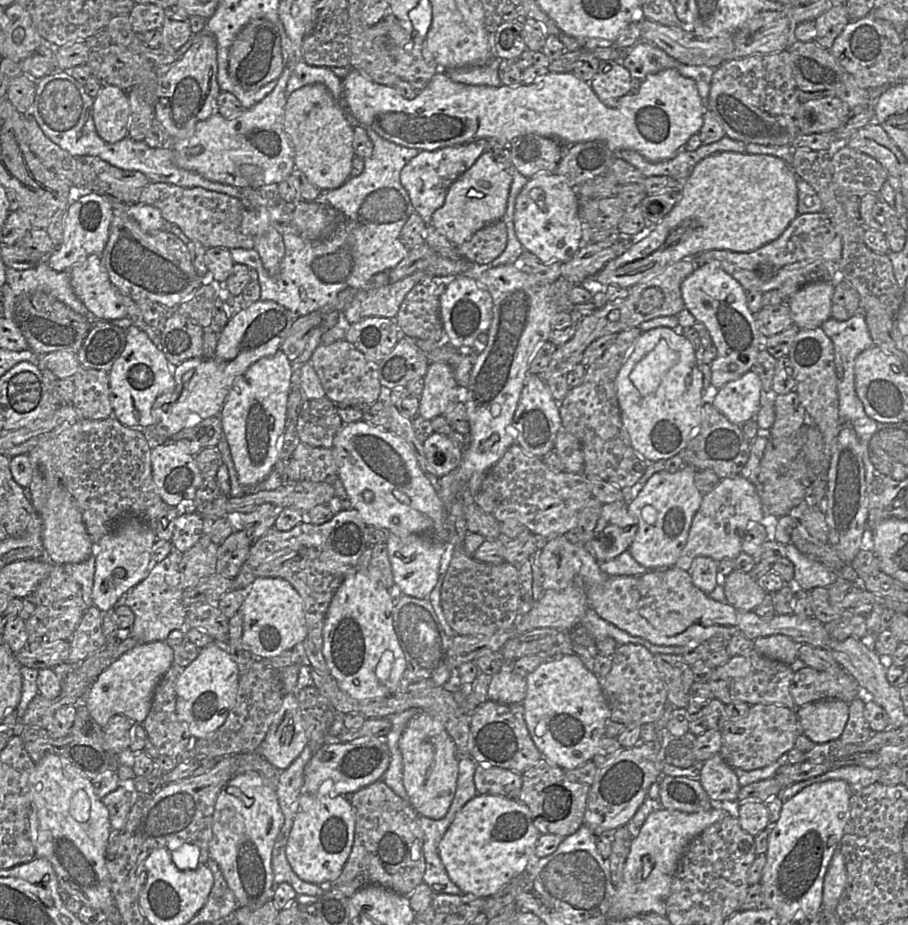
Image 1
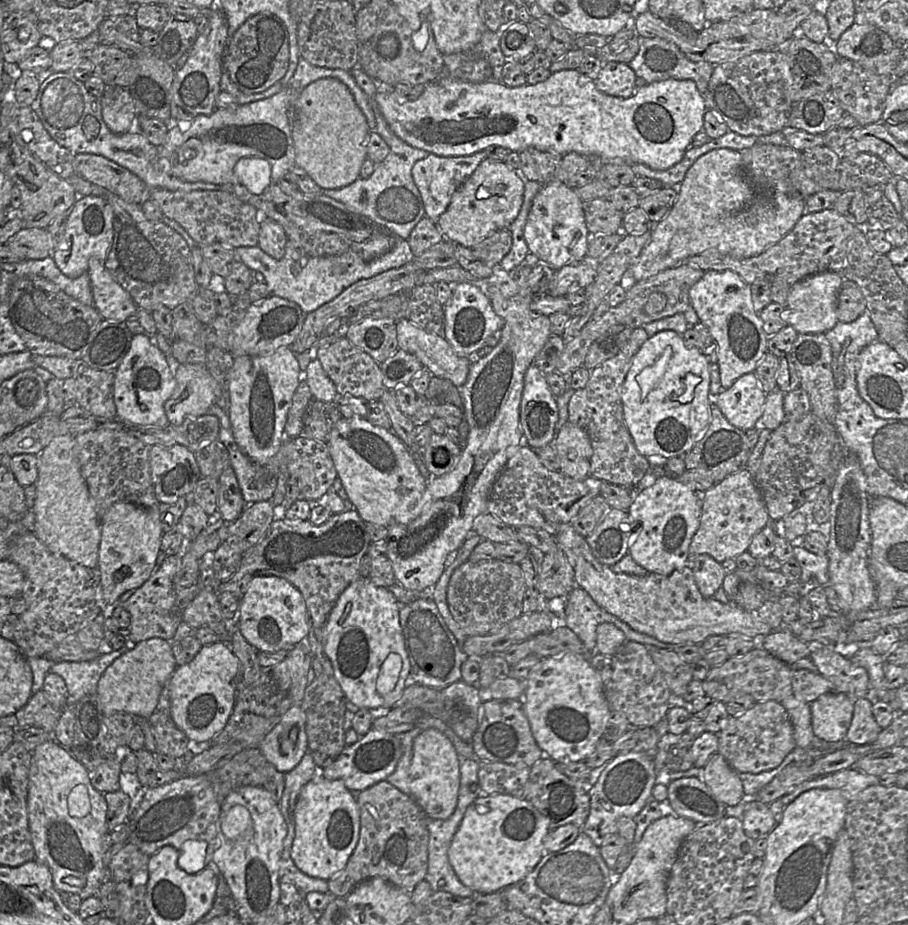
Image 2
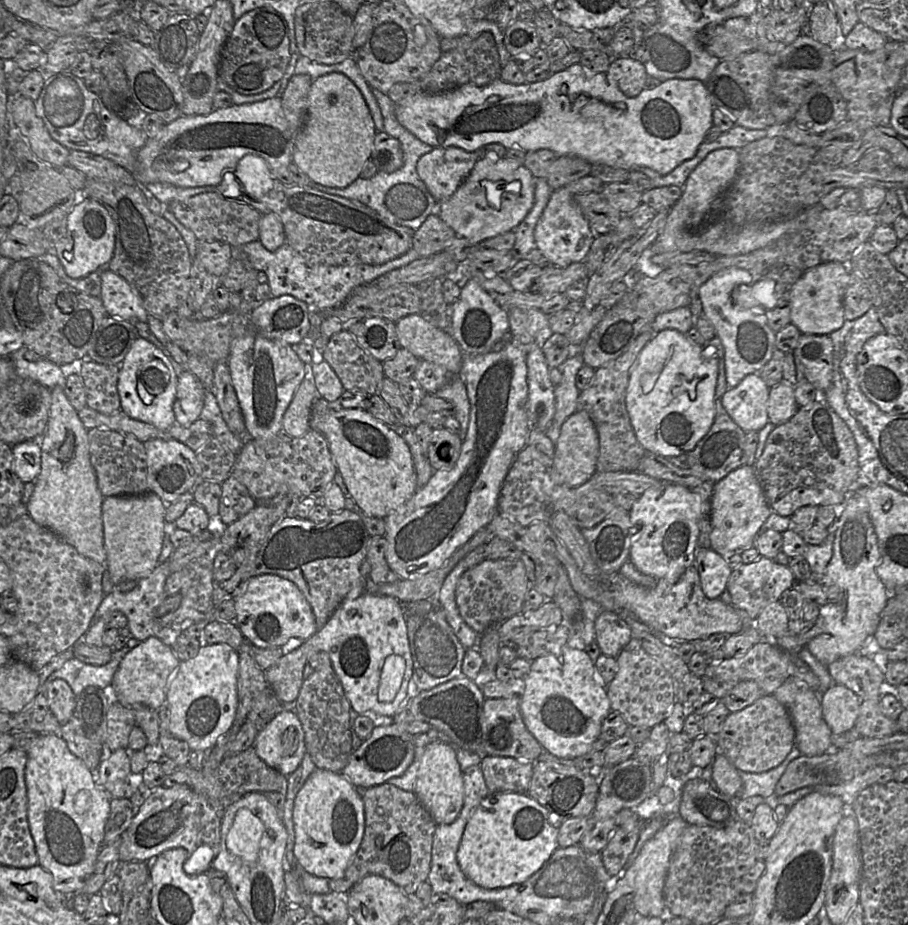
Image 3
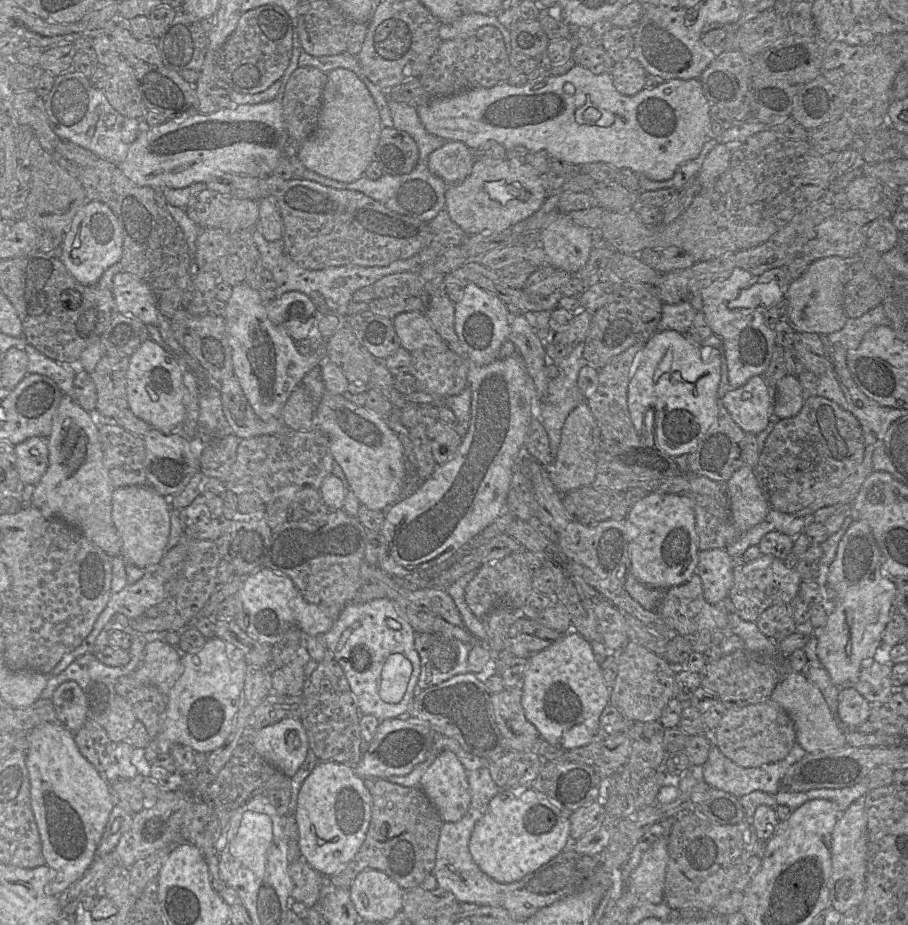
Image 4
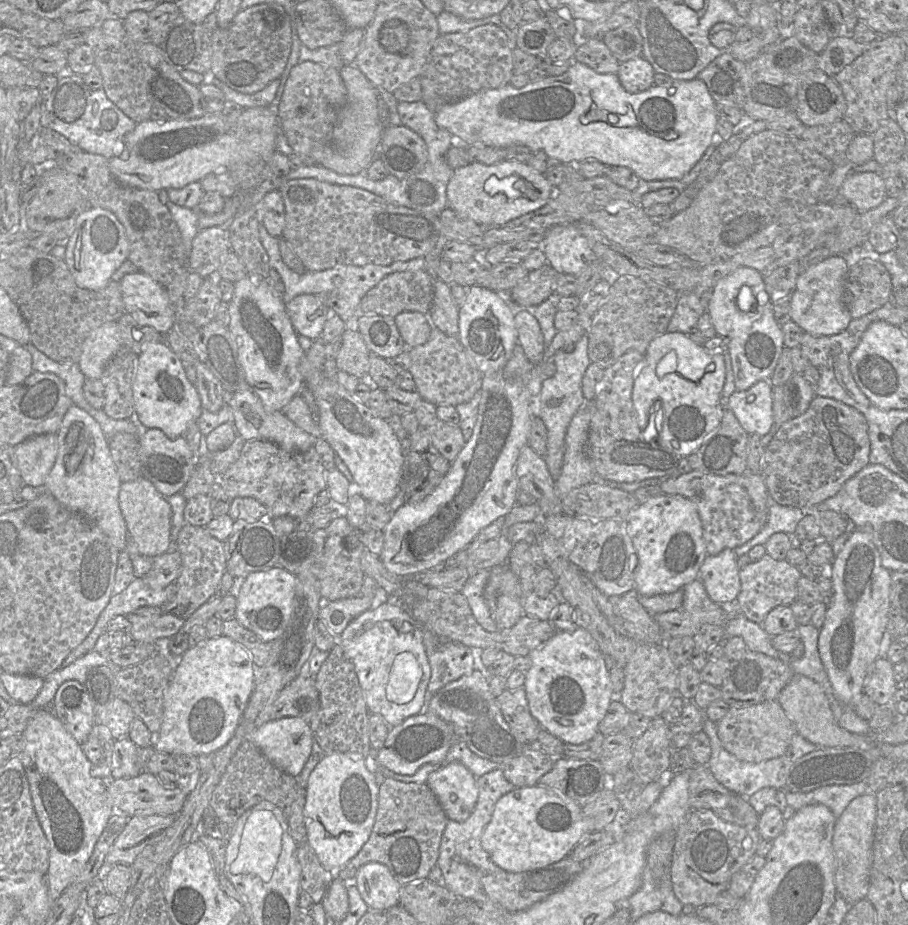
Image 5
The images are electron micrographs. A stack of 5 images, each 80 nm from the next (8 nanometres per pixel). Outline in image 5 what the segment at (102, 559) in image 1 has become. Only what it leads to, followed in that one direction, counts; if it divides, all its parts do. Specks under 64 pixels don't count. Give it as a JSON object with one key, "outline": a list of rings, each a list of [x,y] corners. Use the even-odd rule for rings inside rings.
{"outline":[[[143,476],[121,484],[119,505],[126,523],[130,539],[143,556],[157,557],[171,549],[170,519],[171,509],[166,497]]]}

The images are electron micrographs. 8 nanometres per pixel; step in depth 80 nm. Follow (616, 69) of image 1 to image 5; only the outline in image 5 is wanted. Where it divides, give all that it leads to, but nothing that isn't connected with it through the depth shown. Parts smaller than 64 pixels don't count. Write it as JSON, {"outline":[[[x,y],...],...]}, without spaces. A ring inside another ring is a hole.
{"outline":[[[636,57],[620,63],[617,76],[629,93],[640,93],[654,85],[655,70],[643,57]]]}

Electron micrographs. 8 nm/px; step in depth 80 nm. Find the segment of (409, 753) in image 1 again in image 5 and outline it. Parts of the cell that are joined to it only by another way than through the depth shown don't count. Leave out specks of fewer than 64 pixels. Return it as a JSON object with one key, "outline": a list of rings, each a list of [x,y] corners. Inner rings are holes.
{"outline":[[[451,762],[431,772],[426,784],[447,818],[464,822],[473,812],[478,799],[476,778],[462,763]]]}

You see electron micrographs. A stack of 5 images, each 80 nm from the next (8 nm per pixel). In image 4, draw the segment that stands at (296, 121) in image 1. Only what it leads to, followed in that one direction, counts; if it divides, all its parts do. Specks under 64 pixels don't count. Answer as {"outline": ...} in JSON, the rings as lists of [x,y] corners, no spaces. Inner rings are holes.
{"outline":[[[334,69],[327,73],[316,127],[298,146],[296,155],[306,169],[351,183],[362,177],[374,160],[382,129],[379,110],[365,83],[348,69]]]}

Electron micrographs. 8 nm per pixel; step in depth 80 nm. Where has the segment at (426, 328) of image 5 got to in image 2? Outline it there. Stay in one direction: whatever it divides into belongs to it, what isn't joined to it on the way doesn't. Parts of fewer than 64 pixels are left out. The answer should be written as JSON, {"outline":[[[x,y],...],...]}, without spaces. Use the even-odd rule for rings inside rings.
{"outline":[[[402,318],[396,322],[396,331],[398,347],[415,355],[432,376],[447,379],[459,388],[464,385],[468,376],[471,359],[459,356],[442,335],[428,333],[407,318]]]}

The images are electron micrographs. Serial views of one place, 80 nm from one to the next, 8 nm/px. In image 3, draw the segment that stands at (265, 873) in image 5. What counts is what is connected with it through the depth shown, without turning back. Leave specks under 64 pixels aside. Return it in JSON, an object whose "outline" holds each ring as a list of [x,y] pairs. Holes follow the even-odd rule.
{"outline":[[[241,808],[226,836],[226,846],[242,860],[253,862],[258,856],[263,831],[263,822],[249,809]]]}

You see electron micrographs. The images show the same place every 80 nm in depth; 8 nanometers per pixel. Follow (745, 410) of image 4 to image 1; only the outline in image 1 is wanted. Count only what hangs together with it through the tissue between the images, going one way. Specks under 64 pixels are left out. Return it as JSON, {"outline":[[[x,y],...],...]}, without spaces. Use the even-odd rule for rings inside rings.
{"outline":[[[754,370],[727,382],[718,389],[712,405],[730,422],[742,426],[754,420],[761,403],[761,380]]]}

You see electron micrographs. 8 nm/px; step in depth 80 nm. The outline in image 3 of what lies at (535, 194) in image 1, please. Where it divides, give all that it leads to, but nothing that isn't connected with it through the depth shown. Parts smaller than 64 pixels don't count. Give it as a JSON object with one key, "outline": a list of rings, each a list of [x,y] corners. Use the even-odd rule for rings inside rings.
{"outline":[[[565,186],[553,190],[534,230],[536,248],[542,253],[545,262],[556,267],[583,262],[595,235],[574,194]]]}

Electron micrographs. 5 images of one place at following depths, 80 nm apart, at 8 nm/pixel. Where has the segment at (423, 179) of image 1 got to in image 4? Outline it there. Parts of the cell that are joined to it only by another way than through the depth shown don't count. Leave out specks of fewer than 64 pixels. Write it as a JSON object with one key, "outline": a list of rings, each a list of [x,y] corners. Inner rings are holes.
{"outline":[[[447,141],[428,157],[431,173],[442,178],[448,185],[463,181],[474,163],[472,150],[460,141]]]}

